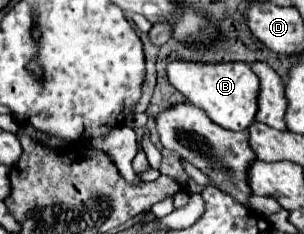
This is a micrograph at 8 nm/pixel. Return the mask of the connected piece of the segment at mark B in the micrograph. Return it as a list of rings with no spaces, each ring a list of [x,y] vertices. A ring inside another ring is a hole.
[[[176,59],[166,67],[170,83],[196,107],[200,107],[216,125],[230,131],[244,131],[256,115],[256,93],[258,77],[252,73],[248,63],[226,61],[226,63],[196,63]]]

